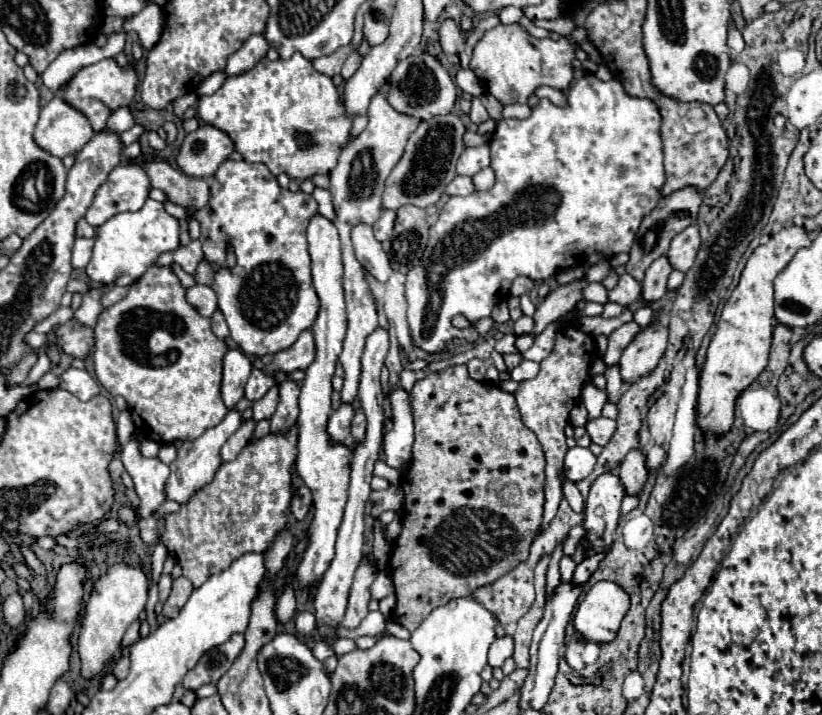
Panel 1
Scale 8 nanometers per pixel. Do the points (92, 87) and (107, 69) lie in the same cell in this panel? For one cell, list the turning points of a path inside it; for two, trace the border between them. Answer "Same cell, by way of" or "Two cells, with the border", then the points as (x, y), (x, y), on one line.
Same cell, by way of (99, 79)

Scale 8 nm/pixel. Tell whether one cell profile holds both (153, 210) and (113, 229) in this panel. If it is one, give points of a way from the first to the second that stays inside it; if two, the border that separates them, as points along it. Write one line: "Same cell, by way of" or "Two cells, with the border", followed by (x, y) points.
Same cell, by way of (132, 224)

